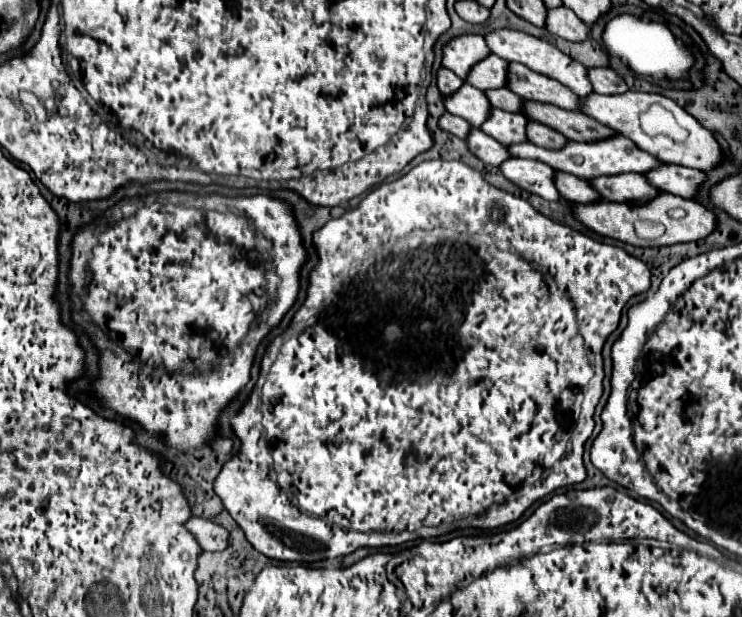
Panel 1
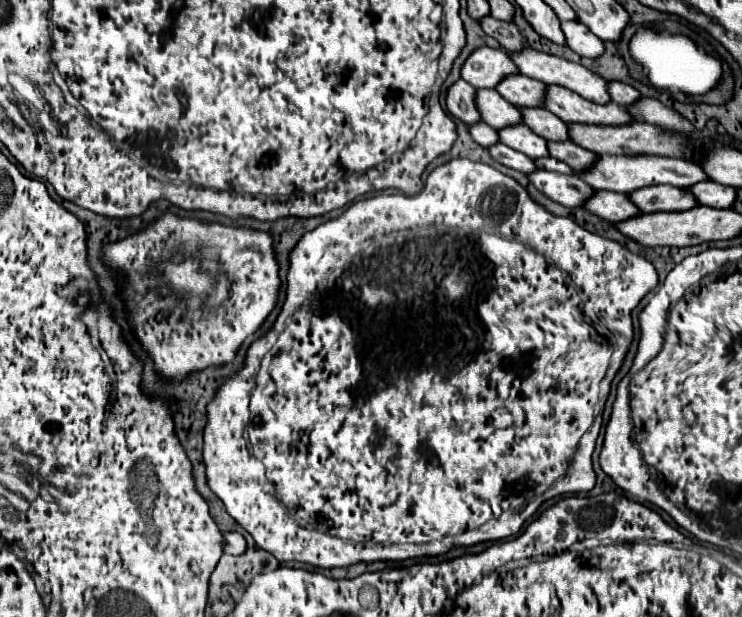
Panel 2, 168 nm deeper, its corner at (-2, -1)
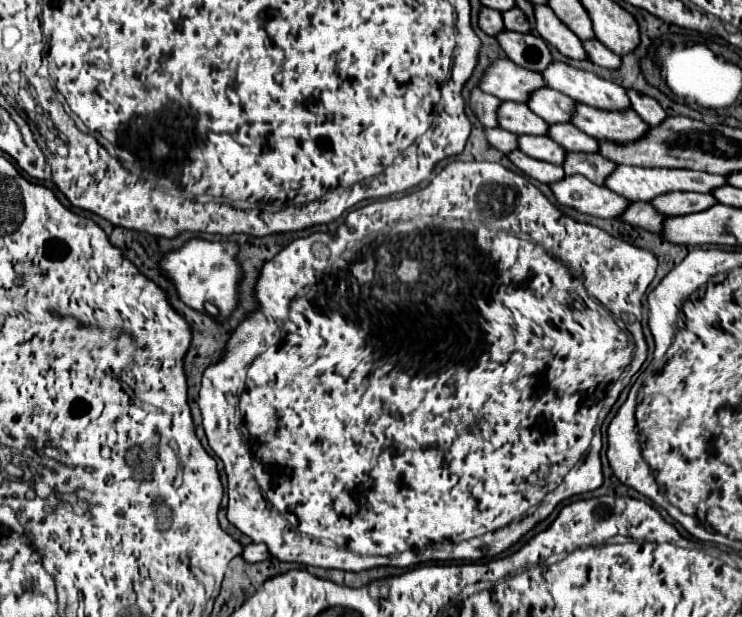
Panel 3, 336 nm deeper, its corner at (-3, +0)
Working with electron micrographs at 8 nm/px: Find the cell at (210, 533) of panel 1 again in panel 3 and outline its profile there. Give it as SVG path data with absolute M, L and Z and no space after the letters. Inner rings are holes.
M250 543L250 545L244 547L242 557L244 557L244 561L248 561L248 563L258 563L258 561L270 559L270 551L268 551L266 545L262 545L262 543Z

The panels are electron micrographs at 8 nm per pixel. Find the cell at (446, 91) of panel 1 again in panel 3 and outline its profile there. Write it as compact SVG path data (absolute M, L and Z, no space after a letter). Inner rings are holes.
M472 89L470 93L470 107L476 113L476 117L480 119L480 123L490 129L490 127L498 127L498 107L502 101L498 101L498 97L484 93L482 89Z

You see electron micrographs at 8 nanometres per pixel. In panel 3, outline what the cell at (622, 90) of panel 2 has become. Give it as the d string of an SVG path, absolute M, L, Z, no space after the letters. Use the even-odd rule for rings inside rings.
M634 89L628 91L628 97L630 97L630 101L632 101L632 109L634 109L650 127L662 123L662 121L668 117L666 111L662 109L662 105L660 105L656 99L652 99L652 97L648 97L648 95L642 95L642 93L634 91Z

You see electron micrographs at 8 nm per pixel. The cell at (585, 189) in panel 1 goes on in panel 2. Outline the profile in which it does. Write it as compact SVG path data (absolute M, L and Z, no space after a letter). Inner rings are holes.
M607 190L593 192L593 198L589 198L583 208L607 222L621 222L639 214L637 206L631 204L627 194L613 194Z

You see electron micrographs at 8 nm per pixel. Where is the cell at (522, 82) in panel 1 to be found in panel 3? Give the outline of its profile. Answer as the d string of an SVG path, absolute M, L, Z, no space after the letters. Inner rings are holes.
M582 103L576 105L572 125L598 141L610 141L616 145L628 145L630 141L638 141L638 137L646 135L646 131L650 129L650 125L646 125L632 109L614 113L592 109Z

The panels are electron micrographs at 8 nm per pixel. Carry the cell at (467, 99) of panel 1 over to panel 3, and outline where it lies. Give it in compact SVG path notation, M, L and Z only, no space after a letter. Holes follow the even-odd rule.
M504 101L498 109L498 123L502 129L516 135L548 135L548 123L524 103Z

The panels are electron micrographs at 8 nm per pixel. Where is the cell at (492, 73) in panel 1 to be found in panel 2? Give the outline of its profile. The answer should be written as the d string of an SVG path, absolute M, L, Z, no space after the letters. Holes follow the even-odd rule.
M513 74L513 78L505 78L505 82L497 84L497 92L515 106L539 108L543 104L545 84L527 78L525 74Z

